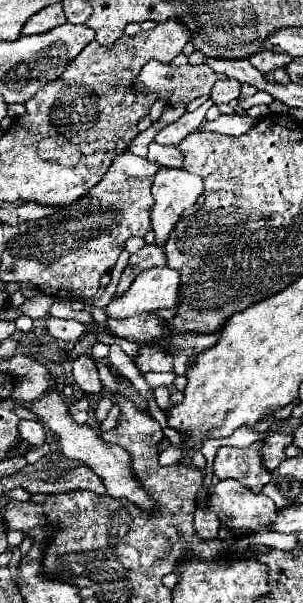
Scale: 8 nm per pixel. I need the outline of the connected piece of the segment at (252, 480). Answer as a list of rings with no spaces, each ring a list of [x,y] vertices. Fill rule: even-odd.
[[[255,442],[249,448],[219,448],[213,462],[215,476],[219,480],[239,480],[245,488],[261,492],[261,488],[271,480],[271,474],[261,468],[259,448],[261,442]]]

